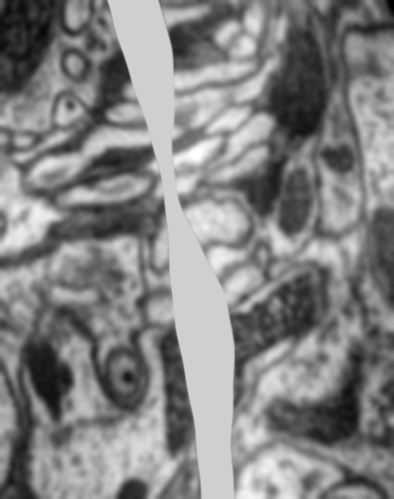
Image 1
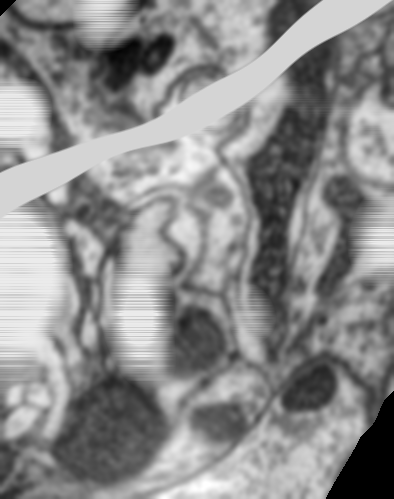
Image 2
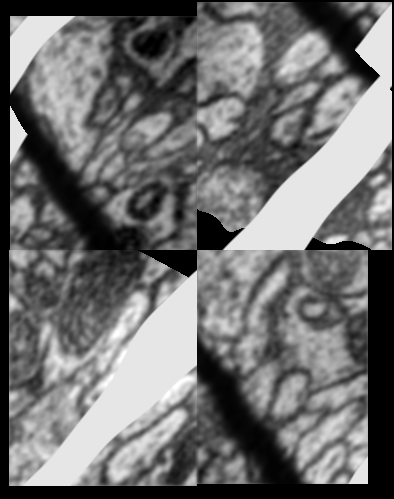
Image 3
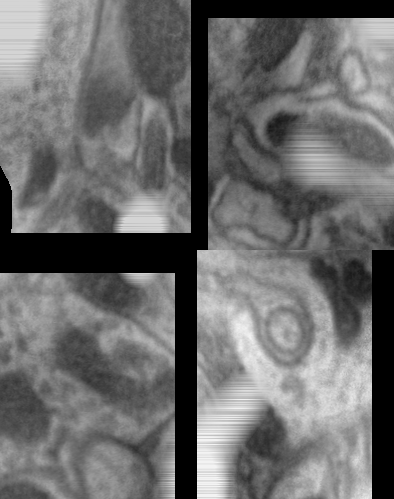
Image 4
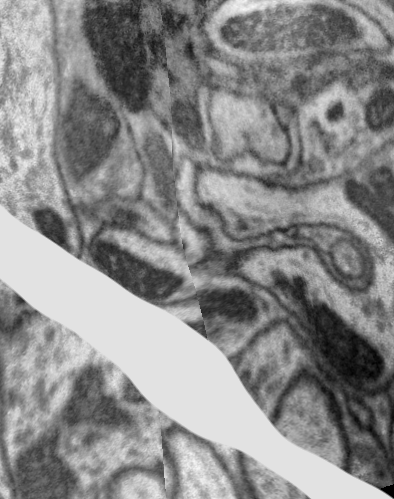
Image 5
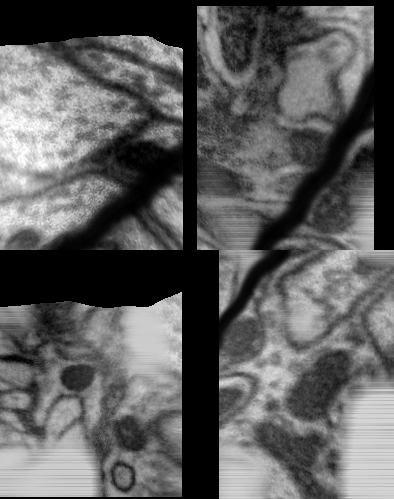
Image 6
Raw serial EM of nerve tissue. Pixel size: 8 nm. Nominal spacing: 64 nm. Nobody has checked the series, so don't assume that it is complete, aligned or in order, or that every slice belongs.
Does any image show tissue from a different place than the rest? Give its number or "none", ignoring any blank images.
3

